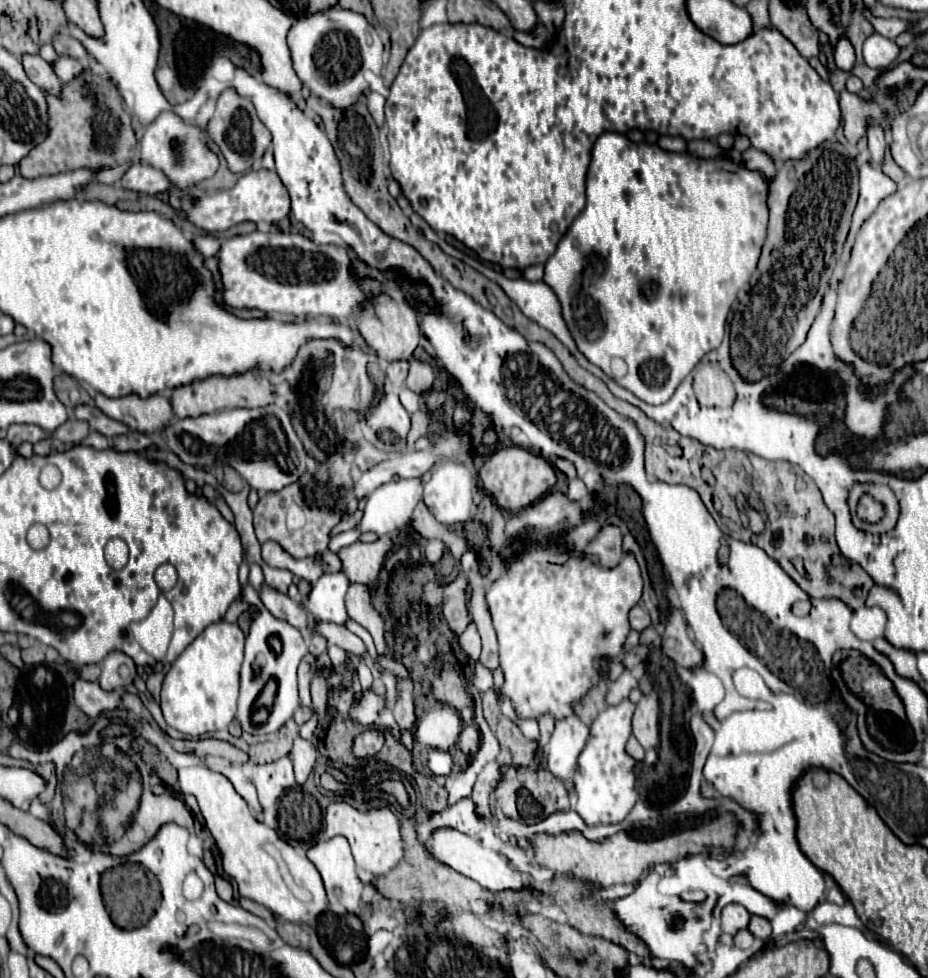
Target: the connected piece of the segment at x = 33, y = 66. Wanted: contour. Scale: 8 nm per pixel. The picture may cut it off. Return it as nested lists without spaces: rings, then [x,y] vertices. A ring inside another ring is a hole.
[[[23,54],[21,56],[21,64],[27,72],[27,76],[43,90],[59,94],[61,90],[61,80],[53,74],[53,70],[49,68],[49,64],[39,56],[39,54]]]

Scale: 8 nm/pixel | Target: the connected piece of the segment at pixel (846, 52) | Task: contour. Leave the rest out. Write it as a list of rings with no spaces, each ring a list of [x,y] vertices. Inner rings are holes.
[[[841,36],[837,40],[835,62],[837,62],[837,68],[843,70],[843,72],[851,72],[855,68],[855,48],[849,42],[849,38],[845,38],[845,36]]]

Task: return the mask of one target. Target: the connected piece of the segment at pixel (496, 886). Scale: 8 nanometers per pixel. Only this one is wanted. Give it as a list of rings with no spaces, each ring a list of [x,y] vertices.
[[[445,828],[445,830],[433,832],[431,840],[425,842],[425,850],[427,850],[427,854],[433,860],[451,866],[453,870],[457,870],[459,874],[463,874],[463,876],[479,882],[487,890],[493,890],[493,892],[503,890],[503,888],[517,888],[519,890],[519,888],[527,886],[527,882],[523,880],[523,876],[517,870],[513,870],[503,856],[499,856],[497,852],[493,852],[489,848],[483,848],[475,838],[471,838],[471,836],[467,836],[467,834],[459,832],[459,830]]]

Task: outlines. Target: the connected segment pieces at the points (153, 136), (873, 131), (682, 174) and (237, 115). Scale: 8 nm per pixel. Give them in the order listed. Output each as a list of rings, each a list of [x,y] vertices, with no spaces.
[[[163,112],[149,124],[145,136],[141,138],[141,160],[161,170],[167,178],[173,178],[181,190],[193,190],[201,180],[211,178],[219,168],[219,156],[207,146],[207,142],[209,136],[205,134],[205,126],[187,124],[177,114]]]
[[[873,124],[867,128],[867,140],[869,140],[869,152],[871,160],[875,164],[883,162],[883,152],[885,152],[885,130],[879,124]]]
[[[605,132],[599,136],[599,140],[593,146],[593,158],[587,172],[587,206],[585,210],[573,220],[569,226],[565,238],[561,238],[555,256],[551,256],[545,264],[543,282],[557,294],[557,300],[561,304],[563,320],[579,348],[579,352],[599,366],[609,378],[613,378],[611,360],[621,358],[627,364],[627,374],[623,378],[617,378],[617,384],[633,392],[637,398],[641,398],[647,404],[665,404],[677,390],[677,386],[683,382],[683,378],[693,370],[693,366],[709,352],[715,350],[723,336],[725,336],[725,324],[729,310],[737,298],[737,292],[743,284],[749,282],[753,276],[761,246],[765,242],[767,234],[767,180],[753,170],[747,170],[743,164],[731,162],[729,158],[717,158],[717,172],[715,172],[715,160],[703,160],[693,158],[689,154],[677,154],[667,152],[659,146],[645,144],[645,142],[631,142],[621,134]]]
[[[227,88],[225,92],[221,92],[217,110],[207,124],[207,132],[219,146],[219,152],[227,158],[231,172],[247,172],[249,168],[255,168],[259,164],[267,144],[271,142],[271,134],[265,128],[265,124],[257,118],[257,110],[255,110],[251,98],[237,94],[237,90],[233,90],[233,88]]]

